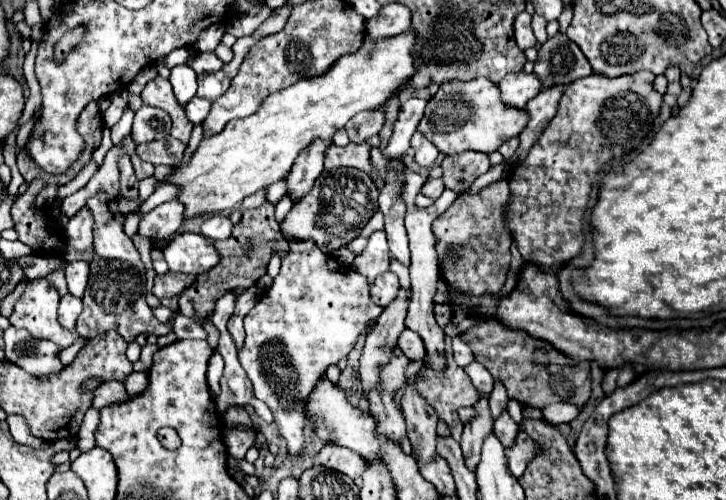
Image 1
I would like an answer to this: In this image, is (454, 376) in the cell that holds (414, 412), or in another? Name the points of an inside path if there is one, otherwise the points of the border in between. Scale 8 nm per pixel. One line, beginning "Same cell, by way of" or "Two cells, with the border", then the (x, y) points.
Two cells, with the border (422, 363), (420, 374), (417, 374), (415, 387), (428, 400), (440, 420)

